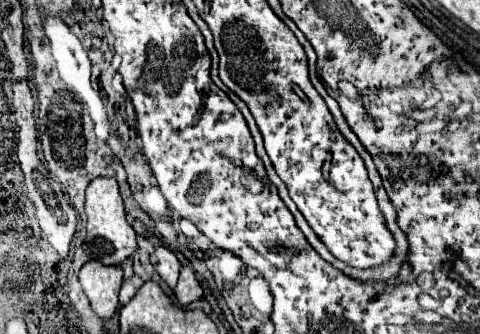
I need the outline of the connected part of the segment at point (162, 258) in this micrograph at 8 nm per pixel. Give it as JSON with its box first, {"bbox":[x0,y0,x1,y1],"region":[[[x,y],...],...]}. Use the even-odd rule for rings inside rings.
{"bbox":[151,247,179,289],"region":[[[157,247],[151,255],[151,263],[155,267],[155,271],[159,273],[159,277],[171,287],[175,289],[177,285],[177,279],[179,279],[179,259],[175,257],[173,251],[169,251],[167,247]]]}

